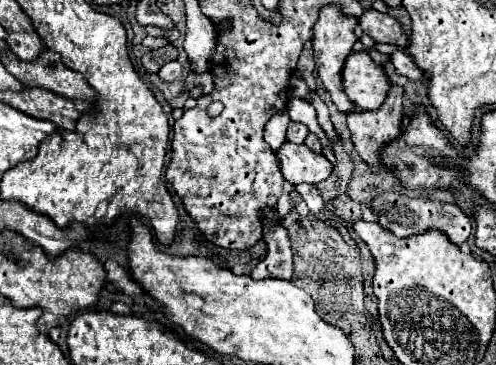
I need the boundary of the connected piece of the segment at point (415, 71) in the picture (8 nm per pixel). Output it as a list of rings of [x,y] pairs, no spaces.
[[[398,50],[390,58],[392,58],[392,64],[394,64],[396,72],[402,74],[402,76],[408,76],[408,80],[422,80],[424,78],[424,72],[416,66],[414,58],[408,52]]]

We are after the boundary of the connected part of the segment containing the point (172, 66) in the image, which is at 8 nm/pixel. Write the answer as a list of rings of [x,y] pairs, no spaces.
[[[178,60],[166,62],[166,64],[160,68],[160,72],[158,72],[158,78],[160,78],[162,82],[176,82],[180,76],[182,76],[182,66],[180,66]]]

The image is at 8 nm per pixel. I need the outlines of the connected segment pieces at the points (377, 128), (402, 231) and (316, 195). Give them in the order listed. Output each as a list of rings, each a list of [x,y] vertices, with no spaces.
[[[390,84],[390,92],[378,110],[362,110],[348,114],[352,142],[358,154],[372,166],[372,170],[382,168],[378,158],[382,146],[400,134],[402,100],[404,88],[398,84]]]
[[[384,192],[384,194],[374,198],[372,210],[378,214],[378,222],[382,226],[386,226],[386,230],[390,230],[398,238],[404,238],[404,236],[410,236],[410,234],[420,234],[420,232],[426,232],[430,228],[436,228],[436,230],[444,232],[454,244],[460,246],[472,234],[470,218],[454,204],[432,202],[432,200],[422,200],[422,198],[410,198],[410,196],[402,196],[400,192]]]
[[[298,184],[296,190],[298,190],[300,196],[304,198],[304,202],[308,204],[310,212],[316,214],[316,212],[324,212],[324,210],[326,210],[326,204],[324,204],[320,192],[316,190],[316,186],[312,186],[312,184]]]

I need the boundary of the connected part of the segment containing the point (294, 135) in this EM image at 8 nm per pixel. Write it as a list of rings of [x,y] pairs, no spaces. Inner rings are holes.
[[[290,122],[290,126],[287,128],[286,139],[290,142],[296,142],[296,144],[302,144],[308,134],[308,128],[300,122]]]

